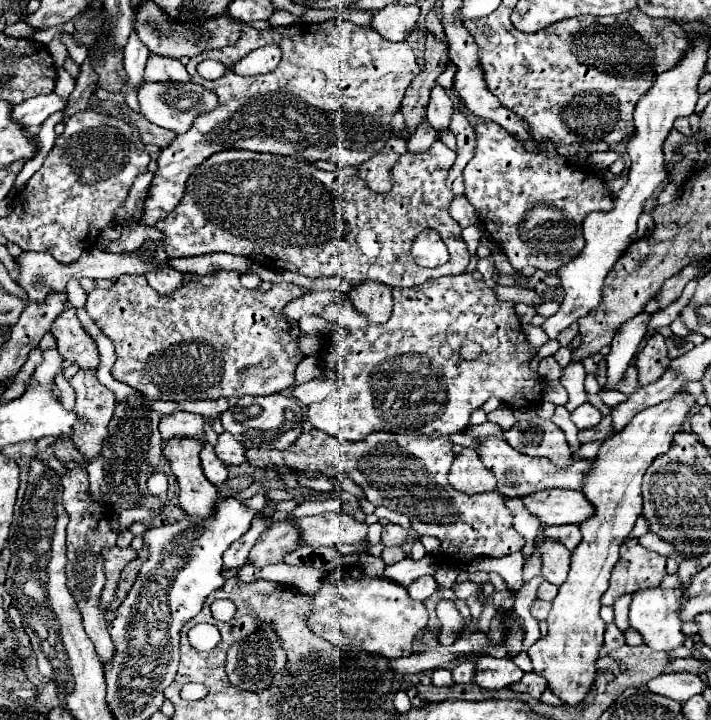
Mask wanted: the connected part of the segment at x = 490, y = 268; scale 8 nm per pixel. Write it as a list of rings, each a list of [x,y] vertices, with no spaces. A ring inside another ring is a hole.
[[[492,256],[478,260],[478,272],[482,274],[484,280],[490,280],[494,276],[494,260],[492,260]]]

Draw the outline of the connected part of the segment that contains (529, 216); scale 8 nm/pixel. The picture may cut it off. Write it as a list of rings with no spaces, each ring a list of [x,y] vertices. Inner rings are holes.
[[[482,122],[476,126],[478,142],[474,150],[474,158],[464,168],[464,184],[466,184],[466,198],[480,214],[484,232],[496,246],[508,256],[510,264],[516,270],[522,270],[526,264],[546,270],[546,266],[554,266],[550,270],[560,268],[562,264],[570,262],[580,254],[584,248],[582,236],[582,222],[588,212],[594,210],[612,210],[612,196],[610,190],[604,186],[602,176],[586,174],[582,167],[569,162],[562,156],[548,158],[542,154],[530,154],[522,148],[522,144],[510,136],[504,128],[496,122]]]

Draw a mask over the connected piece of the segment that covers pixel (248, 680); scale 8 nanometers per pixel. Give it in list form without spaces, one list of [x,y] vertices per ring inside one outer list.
[[[260,624],[256,632],[248,640],[242,640],[240,644],[232,644],[232,648],[226,652],[226,674],[232,686],[246,690],[246,692],[260,692],[264,688],[270,688],[272,678],[276,672],[282,672],[286,666],[286,652],[280,644],[280,638],[276,636],[276,630],[272,624]]]

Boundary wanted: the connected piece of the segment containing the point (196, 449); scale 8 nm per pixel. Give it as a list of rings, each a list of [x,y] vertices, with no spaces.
[[[176,436],[176,440],[168,440],[164,444],[164,456],[170,462],[170,468],[176,476],[178,482],[178,498],[180,498],[180,506],[196,518],[208,518],[214,512],[216,506],[216,496],[218,490],[214,484],[210,484],[204,474],[202,474],[202,466],[200,466],[200,450],[204,448],[204,444],[200,444],[200,440],[192,440],[186,436]]]

